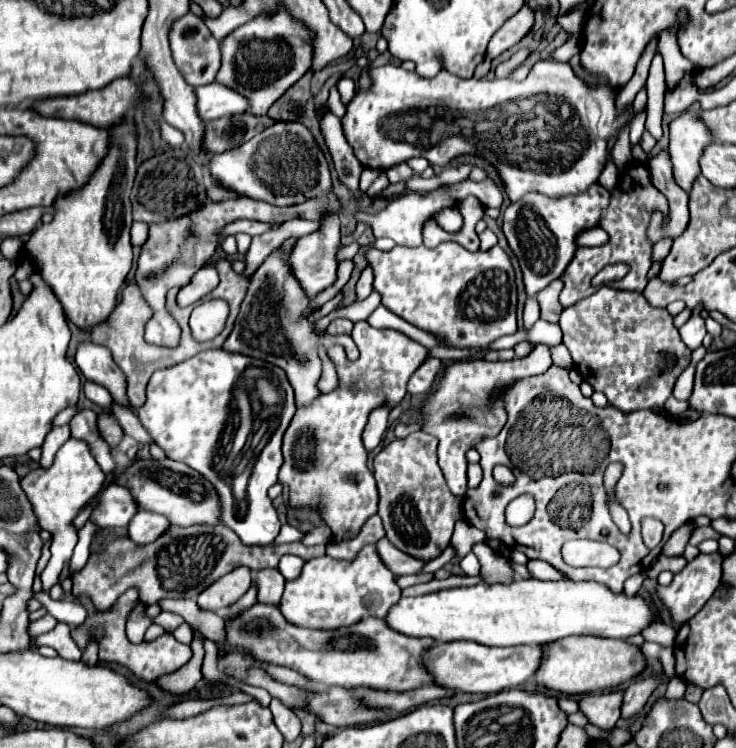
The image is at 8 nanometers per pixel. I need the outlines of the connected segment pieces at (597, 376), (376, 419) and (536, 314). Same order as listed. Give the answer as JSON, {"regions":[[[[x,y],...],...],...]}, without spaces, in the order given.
{"regions":[[[[604,285],[596,293],[563,309],[559,325],[563,329],[563,343],[571,351],[571,357],[583,381],[593,385],[595,391],[603,391],[611,405],[627,413],[663,407],[673,393],[677,377],[691,365],[691,349],[681,341],[681,335],[673,325],[673,315],[667,309],[657,309],[649,305],[647,299],[637,291],[611,289]]],[[[382,406],[370,413],[367,427],[363,431],[363,445],[365,445],[367,451],[373,451],[383,441],[383,433],[385,433],[385,427],[387,427],[389,412],[389,408]]],[[[535,296],[527,297],[524,312],[524,328],[529,330],[540,318],[540,308]]]]}

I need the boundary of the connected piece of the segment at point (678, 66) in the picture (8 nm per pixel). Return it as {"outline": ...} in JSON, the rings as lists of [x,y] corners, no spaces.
{"outline":[[[663,35],[663,39],[659,39],[657,43],[657,51],[661,53],[665,63],[665,81],[669,90],[674,89],[685,75],[697,71],[697,67],[693,67],[691,61],[681,55],[675,43],[675,35]]]}

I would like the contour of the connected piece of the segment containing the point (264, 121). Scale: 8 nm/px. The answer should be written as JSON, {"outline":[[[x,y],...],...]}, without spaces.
{"outline":[[[233,115],[233,117],[219,117],[207,123],[207,135],[205,135],[205,149],[209,153],[223,153],[227,149],[233,149],[241,145],[243,141],[255,137],[265,127],[273,125],[275,121],[267,115]]]}

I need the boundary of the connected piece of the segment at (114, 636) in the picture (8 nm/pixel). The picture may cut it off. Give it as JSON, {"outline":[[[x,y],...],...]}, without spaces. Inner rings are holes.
{"outline":[[[127,591],[119,597],[119,601],[115,603],[115,607],[109,611],[109,613],[97,613],[97,615],[89,615],[89,619],[75,627],[71,631],[71,637],[73,641],[83,649],[89,639],[97,641],[99,643],[99,661],[103,663],[119,663],[119,665],[125,665],[129,667],[137,677],[145,679],[145,681],[157,681],[159,677],[163,675],[169,675],[177,669],[181,669],[187,661],[191,659],[191,647],[189,645],[183,645],[179,643],[172,633],[165,632],[163,635],[151,641],[151,643],[139,643],[139,645],[133,645],[127,641],[127,635],[125,635],[125,619],[127,615],[131,613],[131,607],[133,603],[137,601],[137,591]]]}

